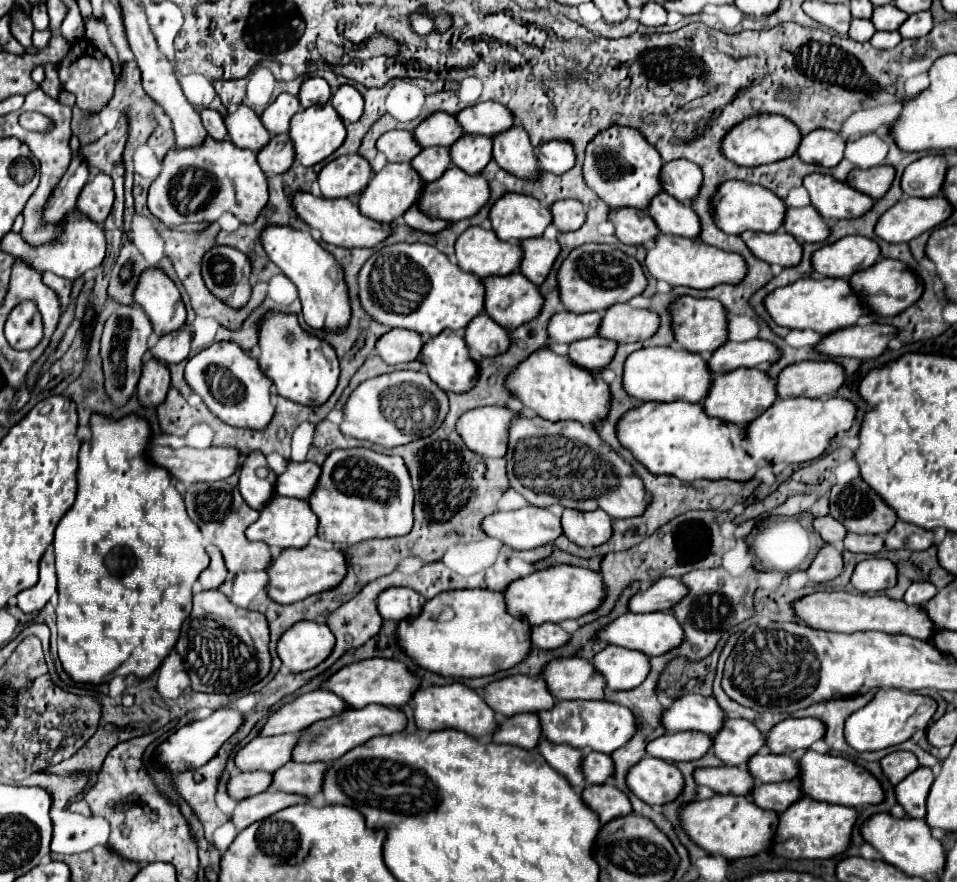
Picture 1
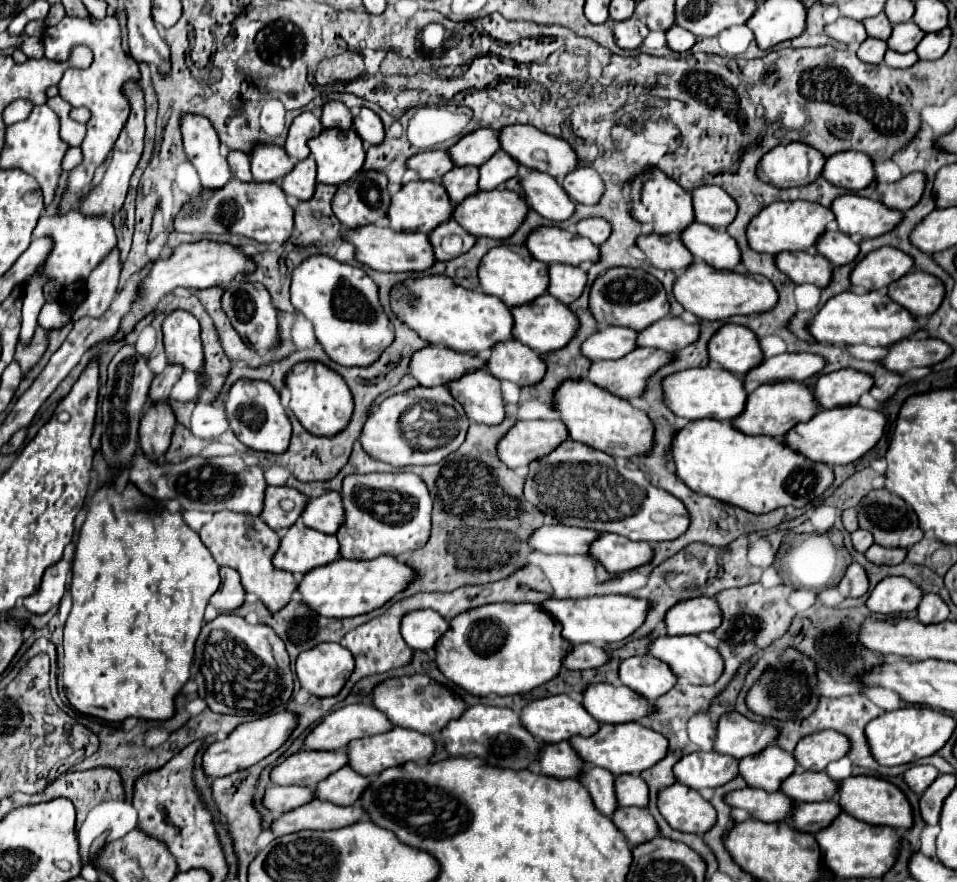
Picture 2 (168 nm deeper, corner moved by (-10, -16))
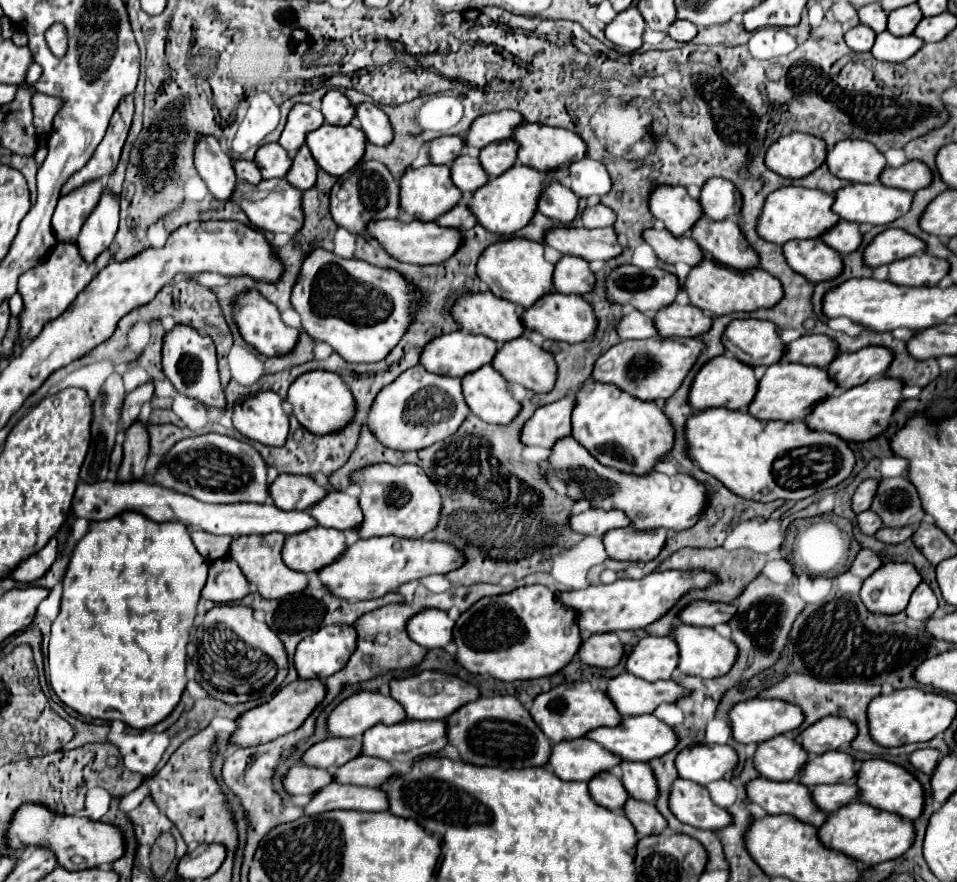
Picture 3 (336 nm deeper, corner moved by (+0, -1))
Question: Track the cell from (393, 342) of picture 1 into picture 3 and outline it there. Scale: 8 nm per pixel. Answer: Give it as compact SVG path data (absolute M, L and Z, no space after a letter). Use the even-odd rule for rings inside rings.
M456 331L428 341L424 353L420 355L420 365L436 375L462 377L486 363L492 363L496 351L496 341L484 335Z

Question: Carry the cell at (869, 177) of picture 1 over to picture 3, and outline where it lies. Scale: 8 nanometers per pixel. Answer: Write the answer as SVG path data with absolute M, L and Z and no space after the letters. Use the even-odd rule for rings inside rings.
M912 159L906 165L896 167L896 169L894 167L886 167L880 173L880 183L882 185L898 187L898 189L904 189L908 193L916 193L924 185L930 185L930 181L932 181L930 169L918 159Z

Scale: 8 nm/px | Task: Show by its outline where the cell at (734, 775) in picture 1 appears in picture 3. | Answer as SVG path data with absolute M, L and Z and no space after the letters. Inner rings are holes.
M756 777L746 783L746 795L752 803L758 803L768 815L792 815L800 821L820 827L826 819L822 811L816 809L810 789L798 781L770 781L766 777Z

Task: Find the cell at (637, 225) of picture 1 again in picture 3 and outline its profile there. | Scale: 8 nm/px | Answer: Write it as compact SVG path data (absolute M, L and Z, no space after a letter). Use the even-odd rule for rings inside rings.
M650 227L650 229L644 229L644 241L654 249L658 259L662 259L664 263L682 261L682 263L688 263L690 267L694 267L702 259L700 247L688 235L674 237L666 229Z

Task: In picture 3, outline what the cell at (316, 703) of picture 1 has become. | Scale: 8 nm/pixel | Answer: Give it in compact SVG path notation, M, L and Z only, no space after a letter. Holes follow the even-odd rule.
M358 691L344 699L326 721L328 733L334 737L356 737L372 725L394 725L406 721L406 713L390 695L376 691Z

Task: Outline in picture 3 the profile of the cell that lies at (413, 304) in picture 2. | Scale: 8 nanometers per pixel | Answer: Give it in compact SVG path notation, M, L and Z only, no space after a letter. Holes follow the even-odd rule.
M492 291L464 293L452 305L452 317L456 317L456 325L462 331L490 337L496 343L516 339L524 333L518 307L496 297Z

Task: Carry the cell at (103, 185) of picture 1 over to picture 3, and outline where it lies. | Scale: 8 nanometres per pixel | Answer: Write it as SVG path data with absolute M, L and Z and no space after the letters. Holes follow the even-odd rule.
M128 95L116 107L116 111L110 119L110 127L108 127L102 143L94 151L92 159L80 171L76 171L62 186L60 192L62 196L70 193L72 189L78 189L80 185L84 185L88 181L106 179L108 175L114 173L114 169L120 161L120 153L126 143L130 125L132 125L132 115L134 115L134 97Z

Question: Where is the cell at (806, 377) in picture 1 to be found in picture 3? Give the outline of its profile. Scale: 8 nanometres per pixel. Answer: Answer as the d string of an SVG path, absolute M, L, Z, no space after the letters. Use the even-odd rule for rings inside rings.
M864 347L856 353L840 353L828 365L828 377L840 391L880 377L892 361L892 353L884 347Z

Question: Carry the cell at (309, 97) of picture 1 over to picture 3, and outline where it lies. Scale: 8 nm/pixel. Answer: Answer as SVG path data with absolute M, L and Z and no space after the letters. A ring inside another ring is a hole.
M338 89L324 95L320 111L330 125L348 125L354 119L354 105Z

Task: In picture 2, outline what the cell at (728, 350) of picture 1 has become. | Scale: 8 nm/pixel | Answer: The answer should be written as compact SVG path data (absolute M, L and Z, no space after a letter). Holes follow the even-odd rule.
M778 354L766 358L764 364L750 370L746 380L766 382L782 382L782 380L806 380L818 374L824 368L824 358L818 354Z

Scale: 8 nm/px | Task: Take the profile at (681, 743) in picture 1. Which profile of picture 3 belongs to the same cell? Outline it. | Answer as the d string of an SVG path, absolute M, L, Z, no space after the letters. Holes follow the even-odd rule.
M704 743L682 749L676 757L676 769L682 779L708 785L716 779L722 779L728 769L734 769L736 761L738 755L730 745Z

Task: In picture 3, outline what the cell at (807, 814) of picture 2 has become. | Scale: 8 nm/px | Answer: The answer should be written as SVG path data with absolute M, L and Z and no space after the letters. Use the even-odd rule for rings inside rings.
M846 783L816 785L812 789L812 801L816 803L816 807L822 813L838 811L842 805L850 803L856 797L858 797L858 787L856 785L846 785Z

